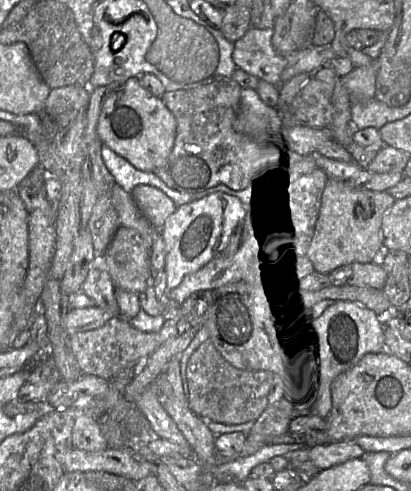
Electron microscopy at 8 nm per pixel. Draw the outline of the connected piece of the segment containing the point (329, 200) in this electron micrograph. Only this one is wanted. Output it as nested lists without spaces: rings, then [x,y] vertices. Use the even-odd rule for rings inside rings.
[[[328,180],[311,234],[300,252],[308,272],[328,275],[348,264],[376,262],[383,254],[382,218],[394,202],[387,192],[360,190],[342,181]]]

